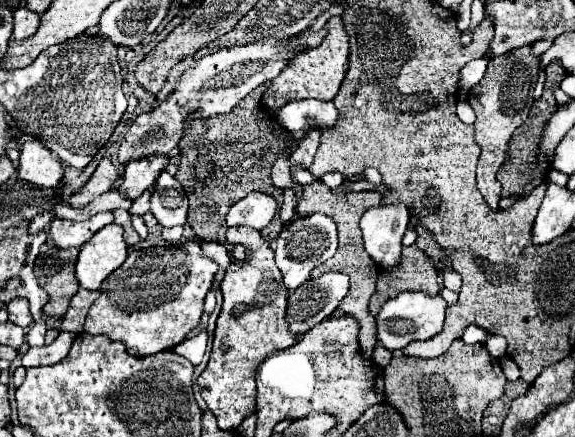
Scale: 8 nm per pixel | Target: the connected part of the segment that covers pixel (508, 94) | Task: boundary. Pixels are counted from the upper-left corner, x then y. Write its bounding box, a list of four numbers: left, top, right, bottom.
[469,46,539,212]

